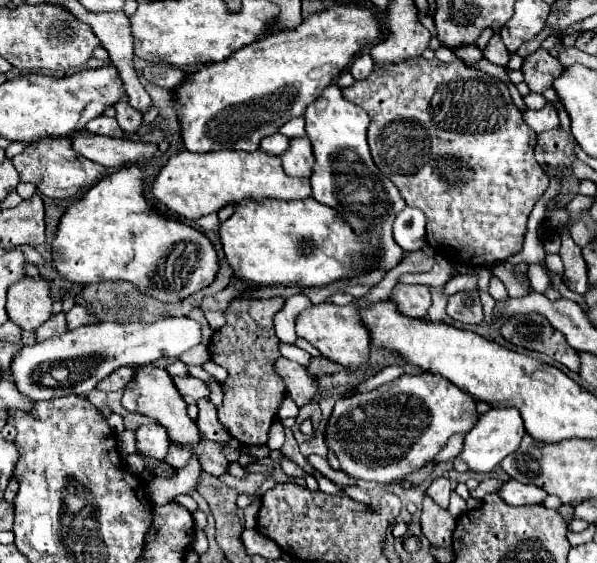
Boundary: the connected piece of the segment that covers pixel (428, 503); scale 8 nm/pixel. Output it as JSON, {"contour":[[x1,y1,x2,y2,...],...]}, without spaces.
{"contour":[[423,497,423,513,421,513,421,527,423,535,433,543,435,547,449,547,453,529,455,529,455,517,447,509,441,509,431,497]]}

